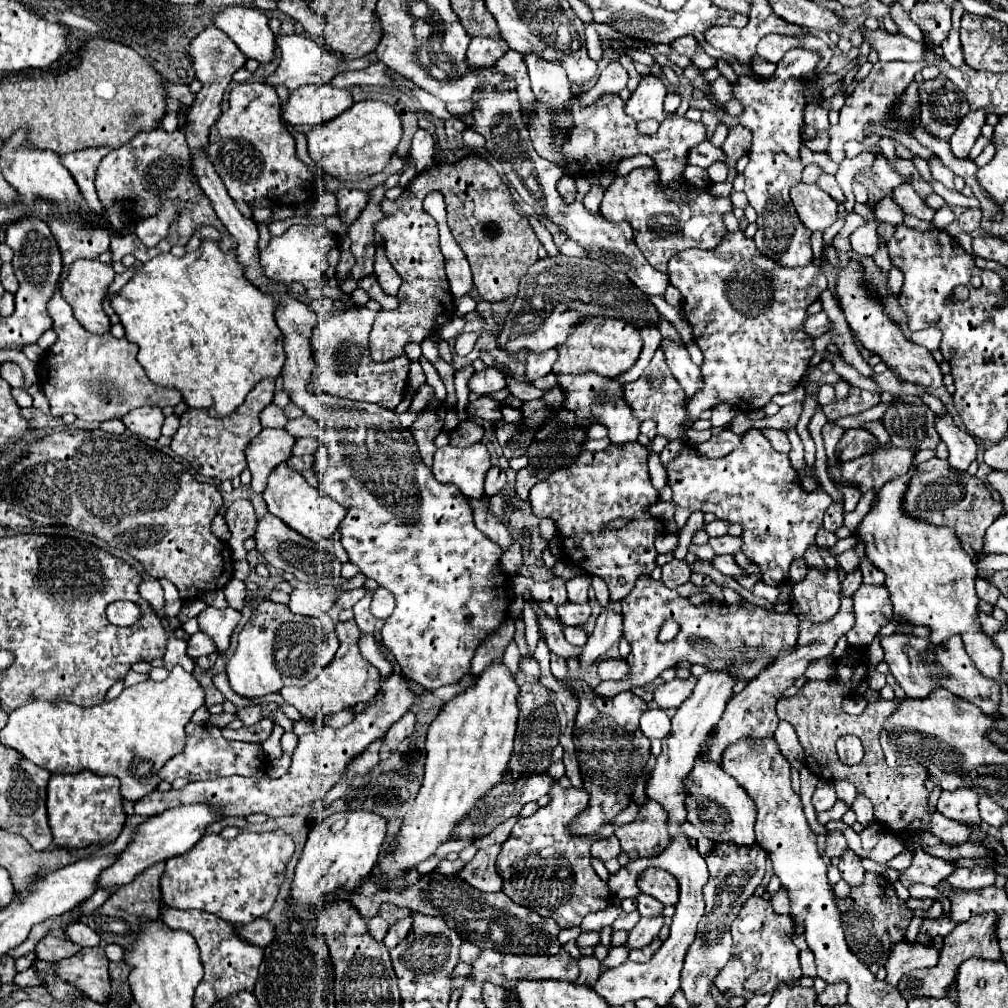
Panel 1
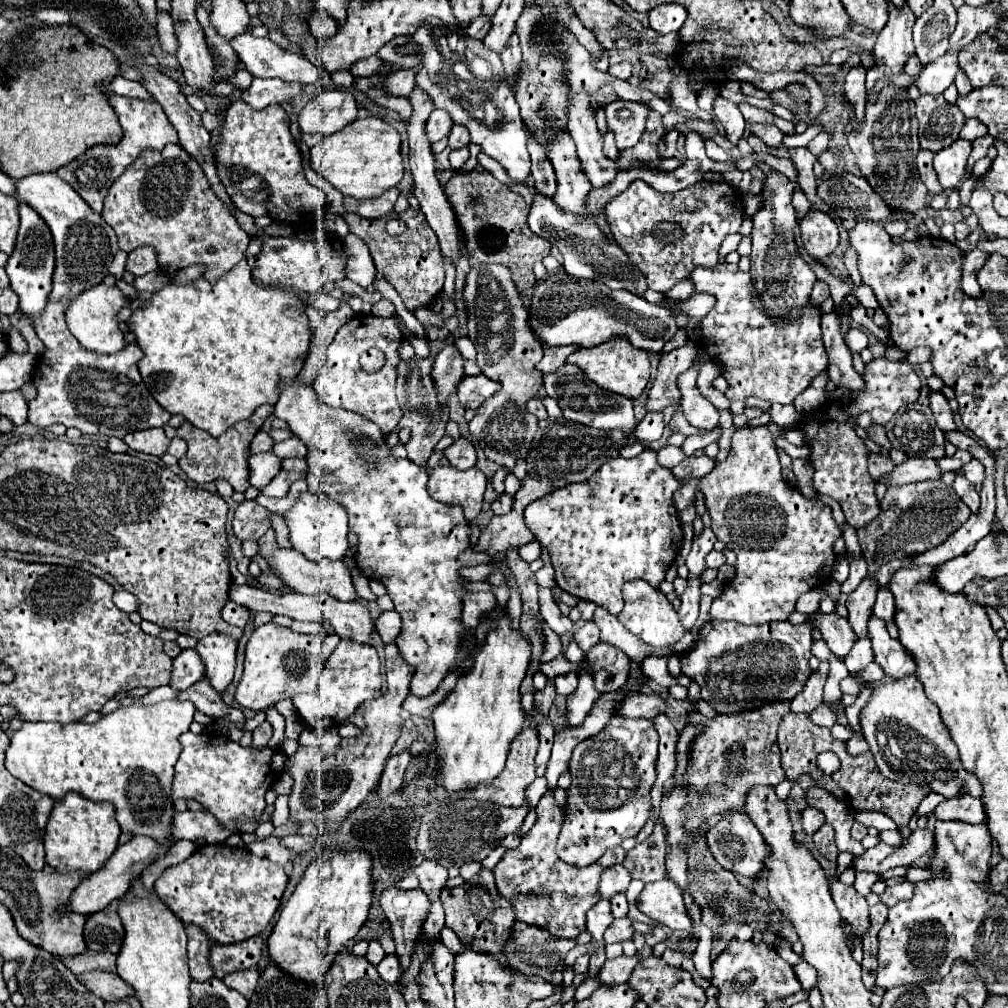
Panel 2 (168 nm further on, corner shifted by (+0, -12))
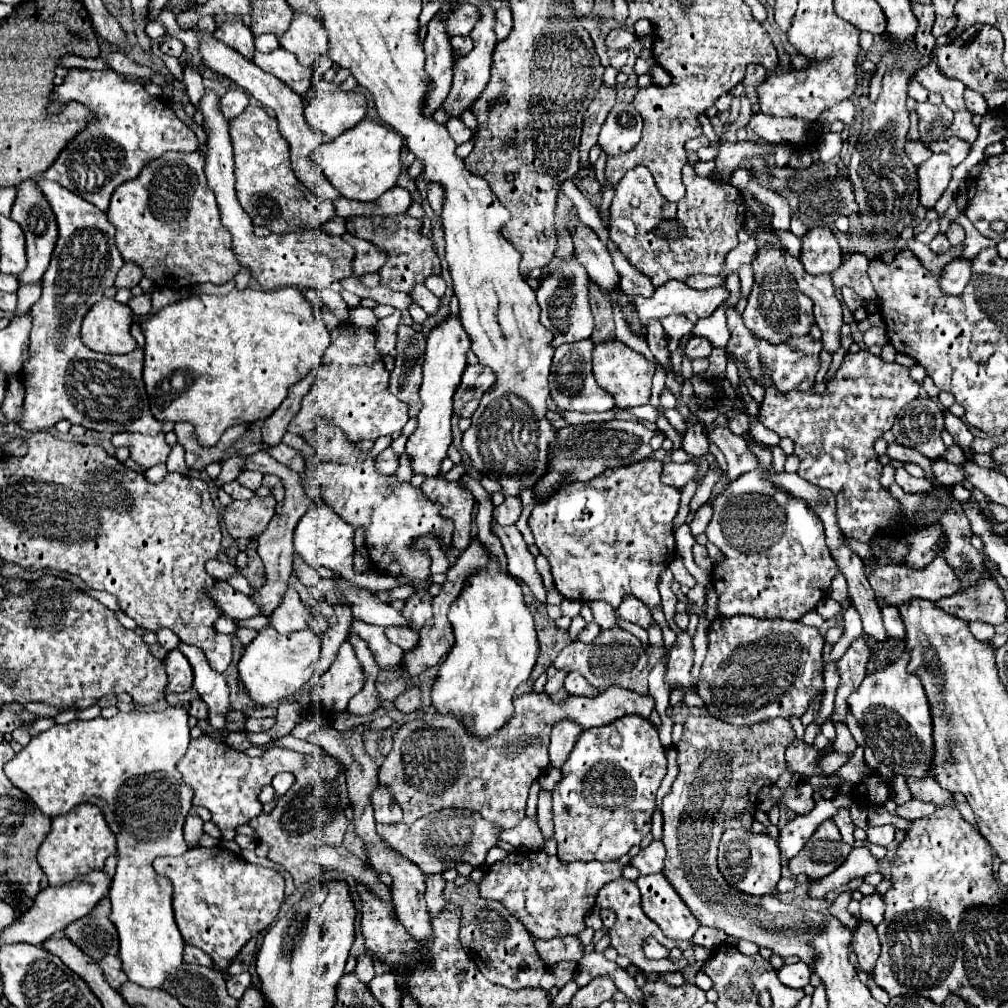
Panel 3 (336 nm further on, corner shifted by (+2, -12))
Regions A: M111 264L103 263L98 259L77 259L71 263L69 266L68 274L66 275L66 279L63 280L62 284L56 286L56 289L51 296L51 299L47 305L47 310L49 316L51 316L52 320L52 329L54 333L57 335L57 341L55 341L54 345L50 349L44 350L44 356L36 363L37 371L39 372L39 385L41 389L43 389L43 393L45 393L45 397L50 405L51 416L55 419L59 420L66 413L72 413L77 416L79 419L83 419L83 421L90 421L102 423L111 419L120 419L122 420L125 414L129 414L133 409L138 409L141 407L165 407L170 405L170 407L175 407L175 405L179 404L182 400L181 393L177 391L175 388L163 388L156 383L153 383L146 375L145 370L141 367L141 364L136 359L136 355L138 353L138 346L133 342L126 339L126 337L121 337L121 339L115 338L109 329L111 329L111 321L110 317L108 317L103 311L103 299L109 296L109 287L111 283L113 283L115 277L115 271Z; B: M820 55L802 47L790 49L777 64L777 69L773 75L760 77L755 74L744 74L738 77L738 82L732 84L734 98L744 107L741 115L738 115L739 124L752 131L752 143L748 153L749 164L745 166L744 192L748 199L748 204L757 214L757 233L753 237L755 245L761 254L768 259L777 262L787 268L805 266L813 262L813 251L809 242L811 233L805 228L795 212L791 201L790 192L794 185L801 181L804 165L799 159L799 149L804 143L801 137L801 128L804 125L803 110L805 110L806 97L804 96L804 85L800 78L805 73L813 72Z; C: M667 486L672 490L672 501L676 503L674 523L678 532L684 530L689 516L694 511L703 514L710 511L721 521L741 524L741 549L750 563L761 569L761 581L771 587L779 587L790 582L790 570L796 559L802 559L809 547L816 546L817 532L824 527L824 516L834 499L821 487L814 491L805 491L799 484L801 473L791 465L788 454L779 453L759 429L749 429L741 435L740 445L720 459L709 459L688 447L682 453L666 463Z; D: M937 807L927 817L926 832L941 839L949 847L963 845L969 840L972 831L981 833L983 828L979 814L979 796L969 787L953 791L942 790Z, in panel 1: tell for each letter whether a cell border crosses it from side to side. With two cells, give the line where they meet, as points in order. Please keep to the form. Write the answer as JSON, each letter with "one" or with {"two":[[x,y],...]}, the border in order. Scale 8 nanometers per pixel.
{"A":{"two":[[59,285],[61,295],[71,307],[74,318],[83,327],[99,334],[110,332]]},"B":"one","C":"one","D":{"two":[[934,811],[940,812],[959,822],[964,822],[972,830]]}}

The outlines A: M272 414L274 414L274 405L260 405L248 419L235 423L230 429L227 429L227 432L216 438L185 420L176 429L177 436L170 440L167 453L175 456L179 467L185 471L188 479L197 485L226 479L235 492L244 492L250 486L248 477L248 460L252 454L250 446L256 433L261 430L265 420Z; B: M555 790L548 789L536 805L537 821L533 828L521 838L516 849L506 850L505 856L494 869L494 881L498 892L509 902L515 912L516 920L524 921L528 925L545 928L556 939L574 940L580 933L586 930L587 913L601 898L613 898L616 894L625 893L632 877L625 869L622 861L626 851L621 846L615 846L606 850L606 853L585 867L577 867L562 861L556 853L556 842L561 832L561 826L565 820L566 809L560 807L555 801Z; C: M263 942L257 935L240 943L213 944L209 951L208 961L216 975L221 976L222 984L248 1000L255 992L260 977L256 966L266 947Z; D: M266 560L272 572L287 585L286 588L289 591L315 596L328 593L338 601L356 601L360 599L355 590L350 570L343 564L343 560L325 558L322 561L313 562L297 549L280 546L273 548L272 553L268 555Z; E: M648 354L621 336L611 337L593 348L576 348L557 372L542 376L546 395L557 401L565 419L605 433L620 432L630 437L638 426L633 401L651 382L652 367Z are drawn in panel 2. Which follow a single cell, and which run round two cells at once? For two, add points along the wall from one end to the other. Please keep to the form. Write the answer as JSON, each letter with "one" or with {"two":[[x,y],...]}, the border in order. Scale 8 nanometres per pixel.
{"A":{"two":[[176,437],[178,436],[186,445],[184,454],[177,459]]},"B":{"two":[[621,864],[612,864],[600,873],[597,881],[597,892],[601,897]]},"C":{"two":[[255,968],[233,969],[228,973],[220,975]]},"D":"one","E":{"two":[[566,364],[574,364],[594,383],[599,384],[603,388],[634,399]]}}

